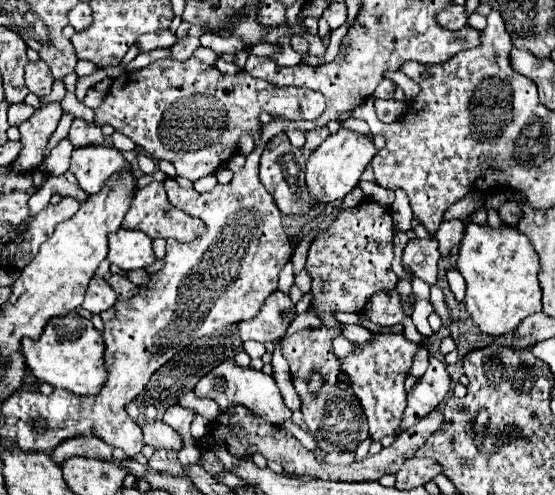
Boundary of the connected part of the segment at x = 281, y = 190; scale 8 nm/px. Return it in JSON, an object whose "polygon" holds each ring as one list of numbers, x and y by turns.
{"polygon":[[317,127,307,133,307,143,303,147,293,147,285,133,279,133,277,137,273,137,273,141,269,141,265,145,263,155,261,155,259,177,261,177,261,183,265,185,265,189,273,195,281,213,299,215,299,213,307,213,307,209,313,205,313,199,309,197,309,193,305,189,305,161,307,161,309,153,315,151,327,137,329,137,329,129]]}

